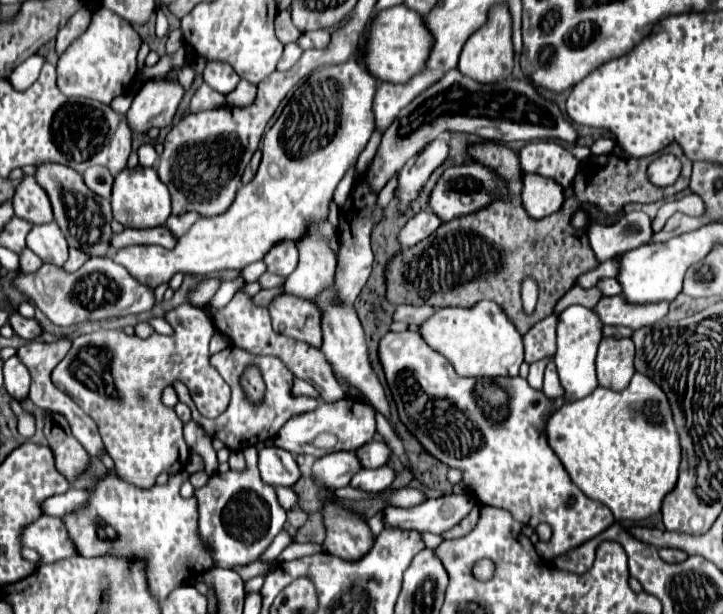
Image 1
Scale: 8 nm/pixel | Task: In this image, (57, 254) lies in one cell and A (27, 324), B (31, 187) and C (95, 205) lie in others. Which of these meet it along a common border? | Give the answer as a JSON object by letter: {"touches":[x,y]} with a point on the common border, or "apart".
{"A":"apart","B":{"touches":[43,223]},"C":{"touches":[62,233]}}

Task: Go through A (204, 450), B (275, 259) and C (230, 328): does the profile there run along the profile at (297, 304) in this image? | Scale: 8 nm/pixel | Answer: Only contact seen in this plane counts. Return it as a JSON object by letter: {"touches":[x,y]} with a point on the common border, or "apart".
{"A":"apart","B":"apart","C":{"touches":[287,335]}}

